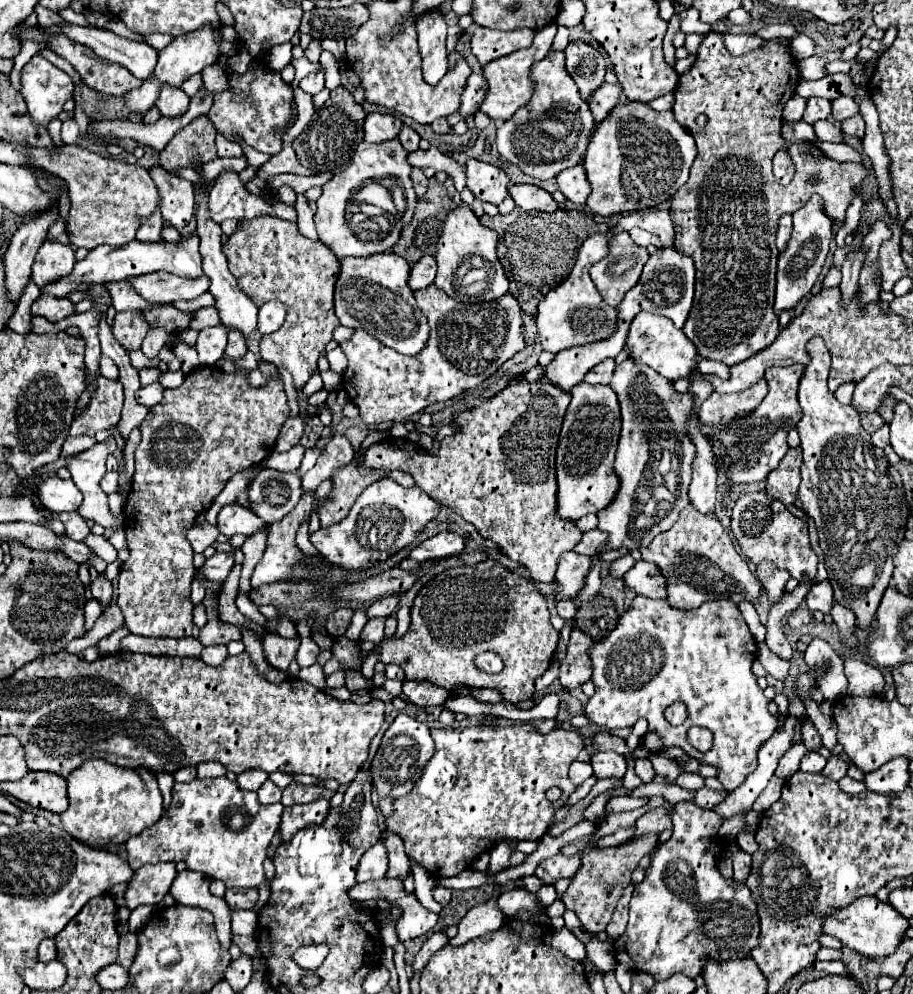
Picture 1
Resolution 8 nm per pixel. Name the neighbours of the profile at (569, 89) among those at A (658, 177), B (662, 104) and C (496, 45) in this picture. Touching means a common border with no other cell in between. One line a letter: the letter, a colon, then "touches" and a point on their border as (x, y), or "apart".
A: touches (588, 142)
B: apart
C: apart

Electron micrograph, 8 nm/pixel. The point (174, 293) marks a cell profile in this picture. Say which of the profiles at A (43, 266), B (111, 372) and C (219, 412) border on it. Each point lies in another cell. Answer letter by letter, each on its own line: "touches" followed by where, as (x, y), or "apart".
A: apart
B: apart
C: apart

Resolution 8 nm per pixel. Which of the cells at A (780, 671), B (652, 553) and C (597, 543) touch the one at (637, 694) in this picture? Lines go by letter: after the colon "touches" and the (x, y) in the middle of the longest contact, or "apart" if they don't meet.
A: touches (757, 650)
B: touches (701, 603)
C: apart

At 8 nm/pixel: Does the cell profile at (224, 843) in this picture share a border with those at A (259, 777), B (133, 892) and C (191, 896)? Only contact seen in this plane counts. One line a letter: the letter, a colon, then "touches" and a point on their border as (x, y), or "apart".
A: touches (244, 789)
B: touches (155, 863)
C: touches (199, 872)

